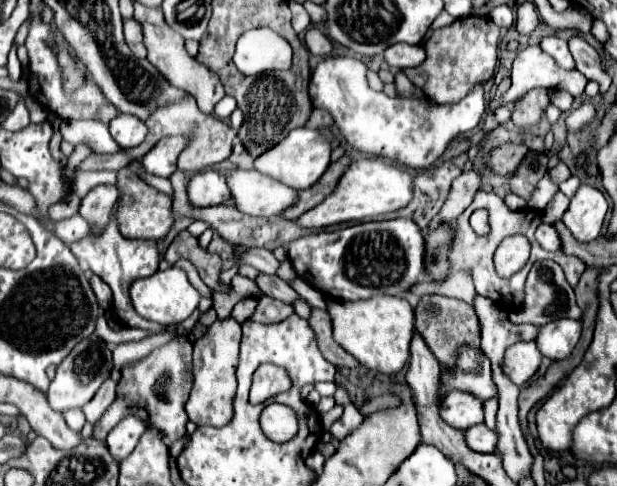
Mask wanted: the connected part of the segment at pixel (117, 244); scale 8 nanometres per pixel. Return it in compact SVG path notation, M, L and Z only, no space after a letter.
M115 208L111 212L111 220L109 224L99 232L99 234L87 234L83 240L71 244L71 252L79 258L85 260L89 264L89 268L103 280L109 284L109 288L113 290L113 310L117 314L117 318L131 328L143 328L143 330L153 330L153 332L161 332L165 330L165 326L149 322L145 318L141 318L129 298L129 286L133 280L137 278L145 278L151 276L159 270L159 251L156 242L150 240L133 240L123 238L119 228L117 228L117 216L115 216Z

